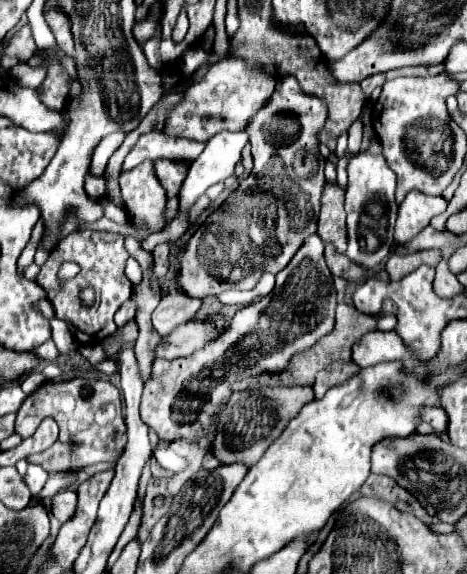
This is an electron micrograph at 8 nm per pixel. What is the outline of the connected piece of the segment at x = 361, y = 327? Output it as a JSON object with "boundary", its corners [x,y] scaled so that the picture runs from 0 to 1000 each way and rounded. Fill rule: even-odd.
{"boundary":[[[724,530],[719,537],[719,568],[702,585],[690,585],[690,592],[681,592],[672,599],[672,606],[660,606],[660,613],[647,613],[642,620],[630,620],[617,634],[617,648],[591,648],[587,655],[617,669],[617,672],[638,672],[638,669],[668,669],[672,655],[702,638],[707,631],[747,631],[752,629],[752,606],[762,592],[771,592],[784,578],[805,571],[805,557],[767,544],[754,530]]]}

